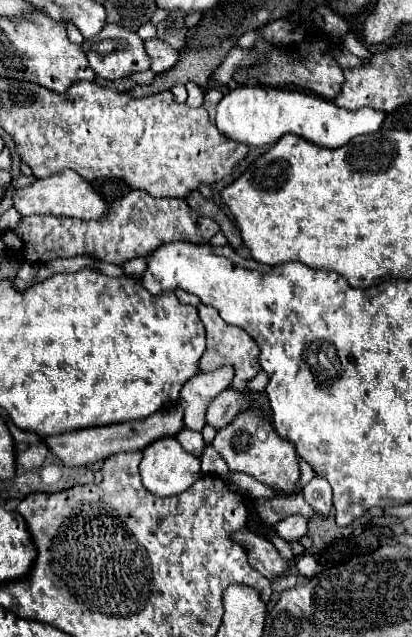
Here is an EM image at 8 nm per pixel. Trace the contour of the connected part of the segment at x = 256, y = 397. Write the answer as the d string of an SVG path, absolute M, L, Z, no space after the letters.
M235 388L223 390L207 408L207 424L219 428L225 428L237 414L243 410L249 410L251 406L259 408L263 414L269 414L267 398L261 392L239 392Z

